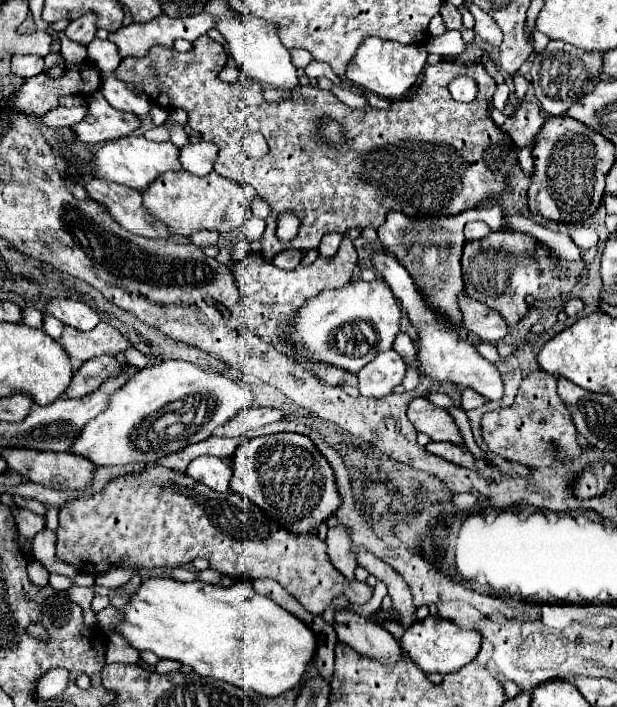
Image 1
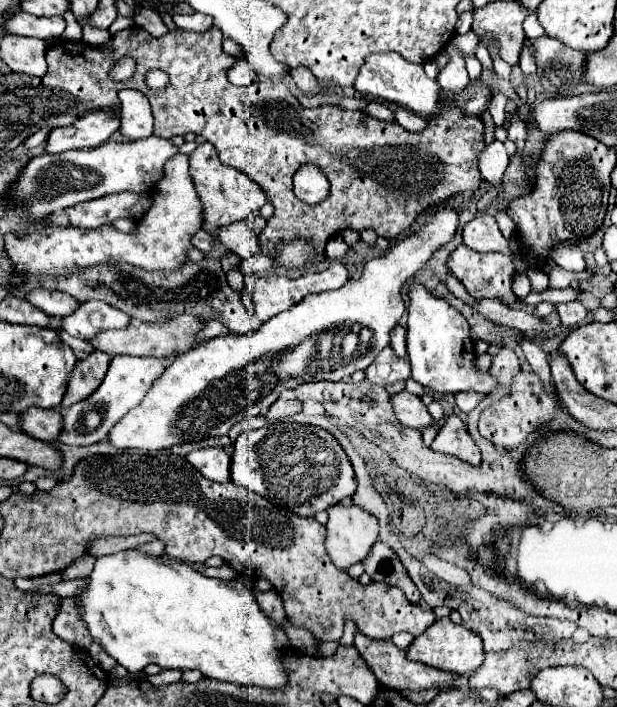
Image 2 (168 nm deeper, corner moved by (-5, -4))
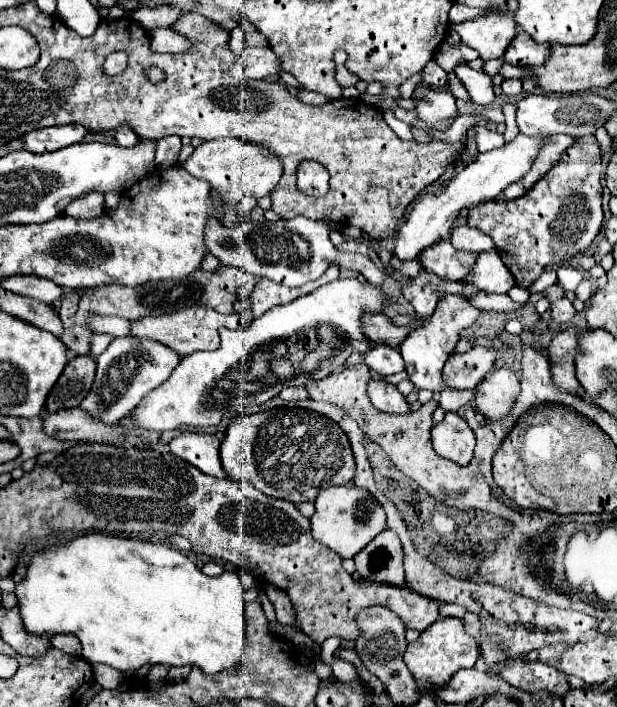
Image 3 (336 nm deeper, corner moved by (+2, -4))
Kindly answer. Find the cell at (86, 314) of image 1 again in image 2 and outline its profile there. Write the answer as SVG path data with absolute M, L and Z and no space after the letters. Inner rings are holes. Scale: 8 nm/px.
M34 289L26 295L26 299L38 307L40 311L44 311L50 317L66 317L72 315L80 303L76 299L72 299L72 295L68 293L60 293L60 291L46 291L46 289Z

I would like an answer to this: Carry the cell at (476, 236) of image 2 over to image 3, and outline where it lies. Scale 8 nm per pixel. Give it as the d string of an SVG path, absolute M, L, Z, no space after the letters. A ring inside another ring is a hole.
M461 225L451 231L451 245L459 251L473 251L473 253L495 249L493 241L483 231L477 231L475 227L469 225Z

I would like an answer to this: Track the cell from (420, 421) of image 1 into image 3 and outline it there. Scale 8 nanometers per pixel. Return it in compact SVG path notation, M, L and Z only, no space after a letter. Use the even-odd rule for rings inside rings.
M371 377L367 383L367 395L375 409L385 413L409 413L405 397L397 391L395 385L389 385L377 377Z

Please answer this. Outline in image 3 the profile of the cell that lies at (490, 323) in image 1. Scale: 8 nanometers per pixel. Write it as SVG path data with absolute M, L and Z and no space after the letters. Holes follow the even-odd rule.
M394 256L390 259L390 264L393 269L401 271L409 277L416 277L419 274L419 271L423 269L421 263L419 263L419 260L401 262Z

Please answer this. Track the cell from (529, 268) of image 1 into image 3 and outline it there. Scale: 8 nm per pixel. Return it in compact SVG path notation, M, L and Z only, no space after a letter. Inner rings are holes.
M439 239L419 255L419 263L425 271L431 271L449 281L463 281L467 271L475 265L477 255L455 251L449 239Z

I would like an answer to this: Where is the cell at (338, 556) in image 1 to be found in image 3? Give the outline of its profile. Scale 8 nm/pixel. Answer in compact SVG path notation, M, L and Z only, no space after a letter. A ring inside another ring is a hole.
M327 487L315 499L315 513L311 515L311 533L325 547L337 551L341 557L355 557L385 529L385 511L379 501L363 487Z

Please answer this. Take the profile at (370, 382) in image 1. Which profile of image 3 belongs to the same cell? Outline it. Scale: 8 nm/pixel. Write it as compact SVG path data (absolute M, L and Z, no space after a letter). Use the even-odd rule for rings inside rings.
M375 345L375 347L371 347L367 357L365 357L365 363L367 363L367 367L375 375L381 375L381 377L399 373L399 371L405 369L399 349L389 347L389 345Z

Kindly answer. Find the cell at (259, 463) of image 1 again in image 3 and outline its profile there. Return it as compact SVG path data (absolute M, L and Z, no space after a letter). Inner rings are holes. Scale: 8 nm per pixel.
M275 407L261 413L239 415L227 429L221 443L221 463L235 481L247 481L261 493L277 499L287 499L295 505L315 501L317 491L331 485L349 485L355 475L355 457L345 431L325 415L301 407Z

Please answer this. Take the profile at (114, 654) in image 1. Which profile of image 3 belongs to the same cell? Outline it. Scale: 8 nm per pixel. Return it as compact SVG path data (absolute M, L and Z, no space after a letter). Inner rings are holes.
M97 663L93 671L95 671L95 681L103 689L115 689L121 683L121 679L123 679L123 673L121 671L115 671L113 667L103 665L103 663Z

